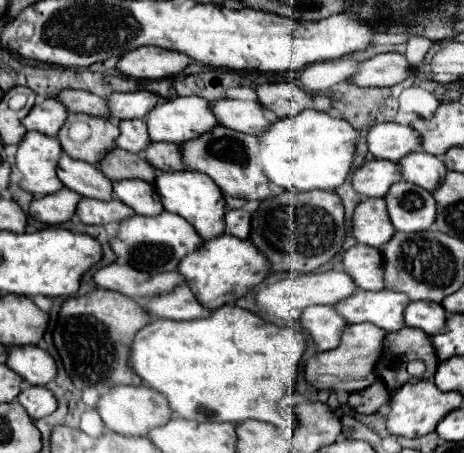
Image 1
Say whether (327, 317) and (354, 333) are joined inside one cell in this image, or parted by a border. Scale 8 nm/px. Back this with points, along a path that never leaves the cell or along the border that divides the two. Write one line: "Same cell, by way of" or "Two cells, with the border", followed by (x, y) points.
Two cells, with the border (318, 352), (326, 352), (327, 350), (337, 348), (341, 343), (343, 330), (348, 324)

